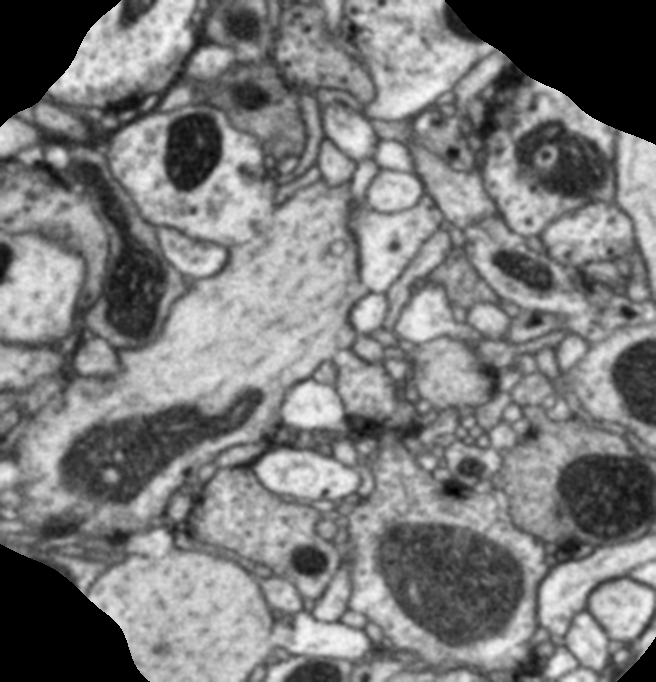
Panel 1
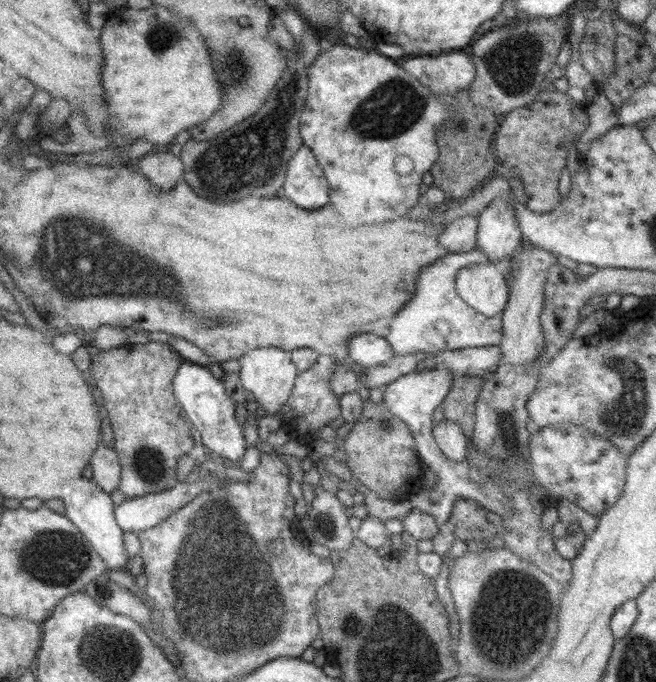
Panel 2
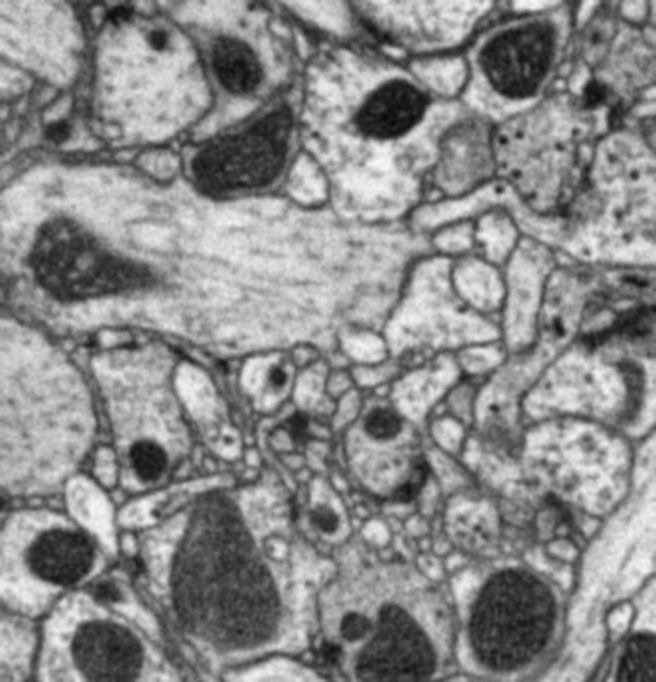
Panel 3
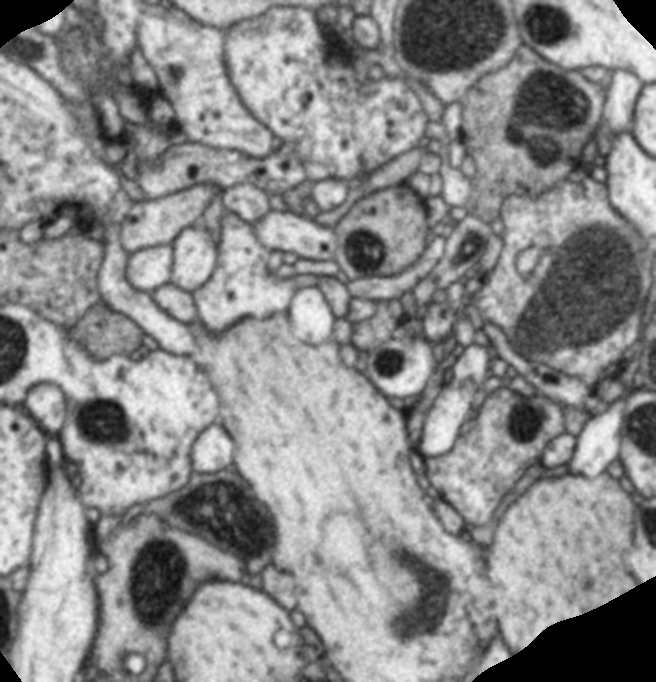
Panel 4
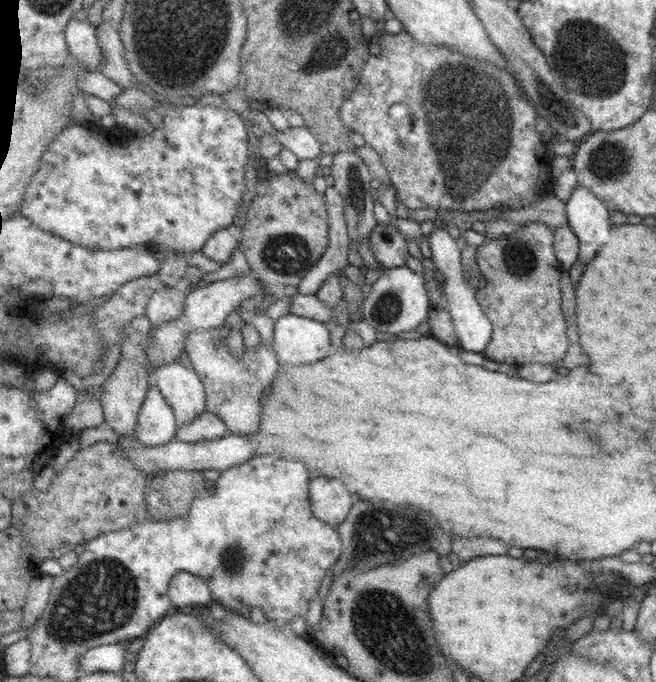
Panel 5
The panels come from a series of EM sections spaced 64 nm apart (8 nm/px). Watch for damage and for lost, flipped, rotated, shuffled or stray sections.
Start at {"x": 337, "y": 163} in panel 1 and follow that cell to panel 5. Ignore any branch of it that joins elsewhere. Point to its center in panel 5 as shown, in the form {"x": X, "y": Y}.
{"x": 209, "y": 426}

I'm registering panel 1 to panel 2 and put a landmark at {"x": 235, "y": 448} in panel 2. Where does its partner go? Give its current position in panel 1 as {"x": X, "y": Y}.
{"x": 348, "y": 481}

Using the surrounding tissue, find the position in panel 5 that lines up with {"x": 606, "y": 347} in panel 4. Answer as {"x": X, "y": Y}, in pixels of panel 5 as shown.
{"x": 520, "y": 140}

